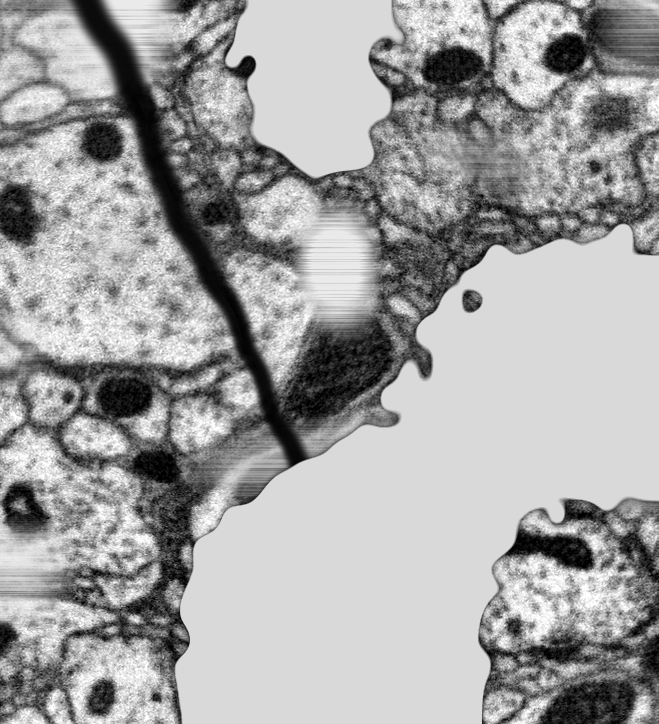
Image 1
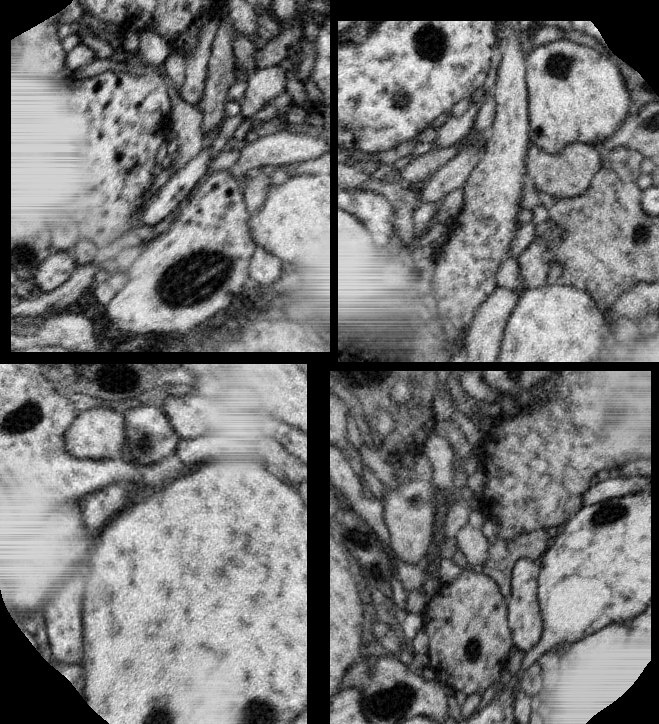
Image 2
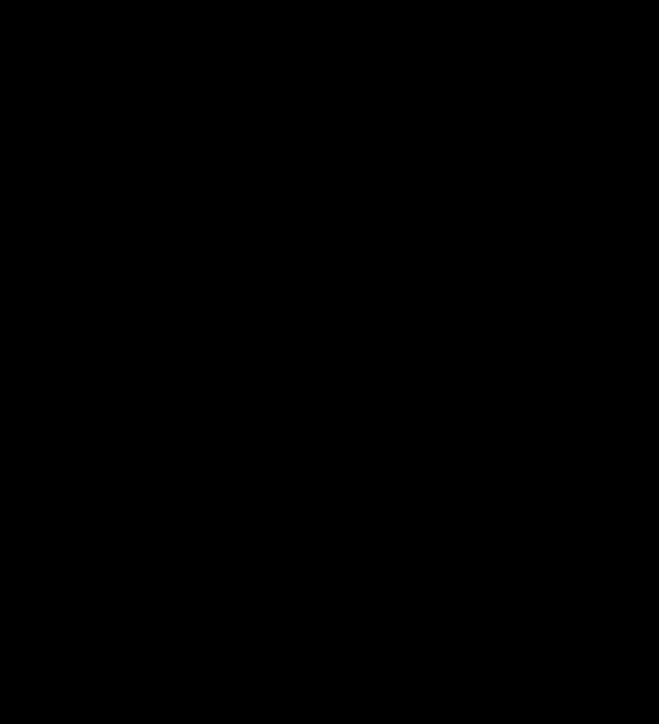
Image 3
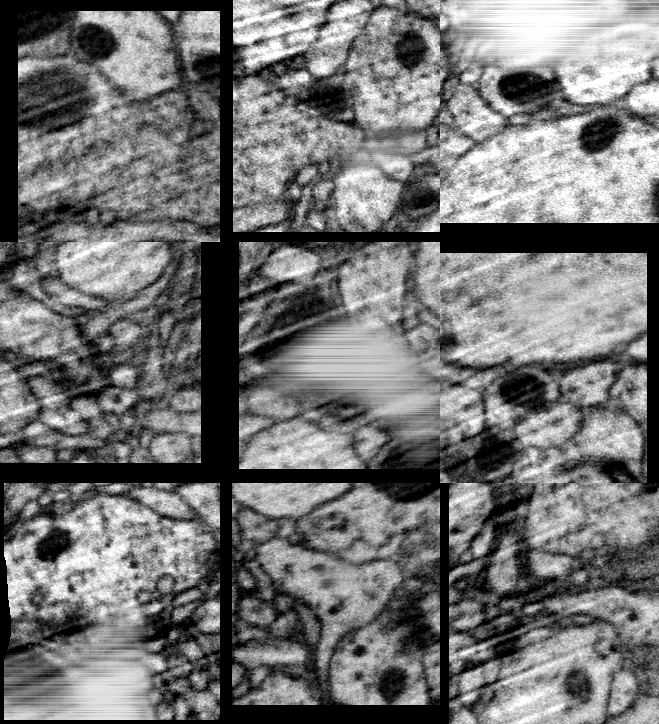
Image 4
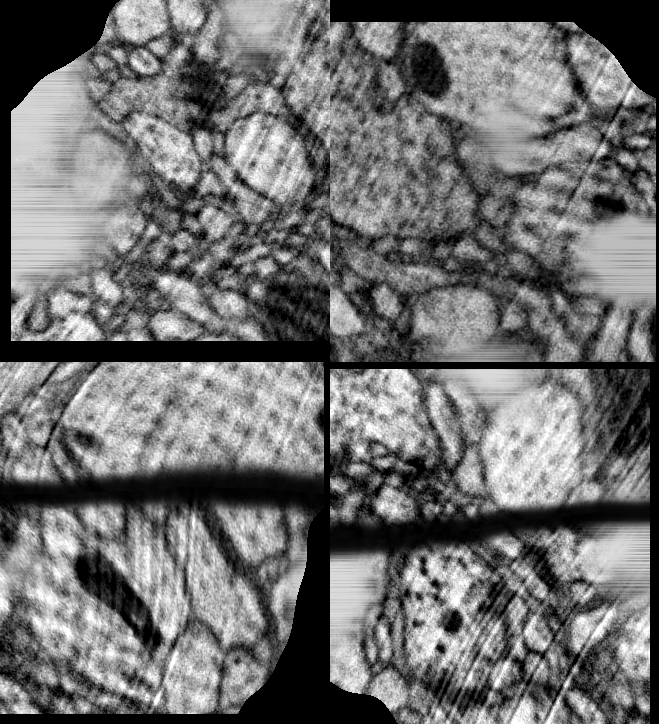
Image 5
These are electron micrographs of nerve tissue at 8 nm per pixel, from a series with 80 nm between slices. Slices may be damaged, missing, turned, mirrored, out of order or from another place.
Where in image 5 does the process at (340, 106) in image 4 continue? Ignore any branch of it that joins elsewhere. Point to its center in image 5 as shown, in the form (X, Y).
(494, 188)

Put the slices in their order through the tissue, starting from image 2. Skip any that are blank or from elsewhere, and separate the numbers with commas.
2, 5, 4, 1

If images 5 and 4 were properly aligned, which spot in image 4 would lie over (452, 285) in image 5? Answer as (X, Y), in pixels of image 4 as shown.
(352, 174)

